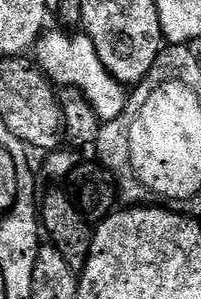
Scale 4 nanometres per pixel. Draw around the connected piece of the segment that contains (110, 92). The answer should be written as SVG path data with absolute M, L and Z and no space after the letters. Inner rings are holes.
M65 29L46 30L35 44L37 51L36 66L51 84L58 88L77 87L95 109L102 124L111 122L125 112L126 88L99 61L99 53L89 36L84 33L70 33ZM78 34L78 35L75 35Z

